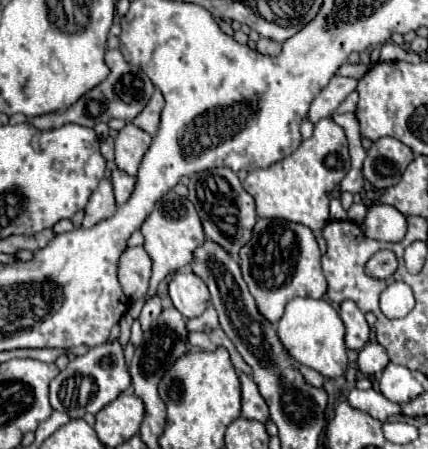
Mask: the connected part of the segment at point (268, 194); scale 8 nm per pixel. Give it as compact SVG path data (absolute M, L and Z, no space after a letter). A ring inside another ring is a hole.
M327 117L315 125L313 135L305 139L295 153L271 165L269 169L249 171L243 187L255 199L259 217L295 221L307 225L313 233L319 235L321 229L329 223L329 193L349 173L349 167L351 159L345 131L333 123L331 117Z

